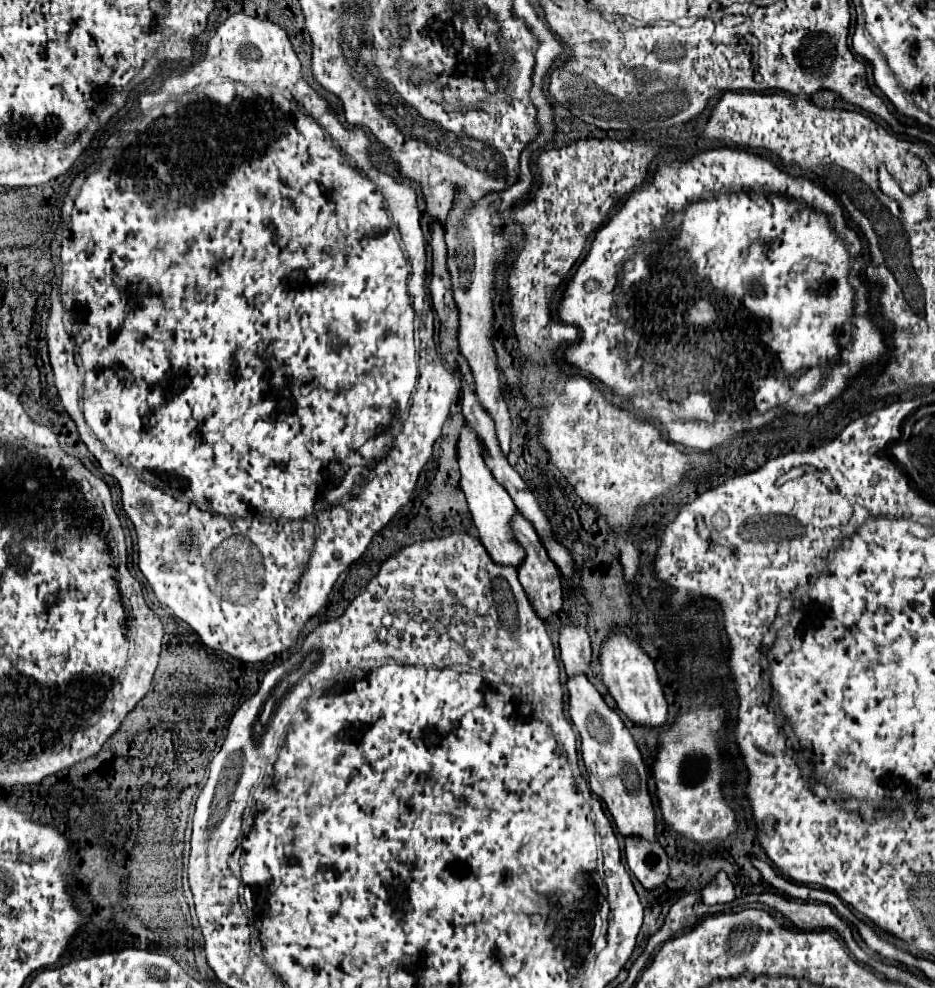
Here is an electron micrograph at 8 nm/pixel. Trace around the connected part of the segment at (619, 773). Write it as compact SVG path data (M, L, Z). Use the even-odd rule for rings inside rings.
M569 676L567 692L569 716L581 736L581 754L589 774L591 790L603 798L621 836L639 836L643 840L655 840L655 810L647 788L647 772L633 736L625 728L619 714L603 702L601 694L587 680L587 676Z

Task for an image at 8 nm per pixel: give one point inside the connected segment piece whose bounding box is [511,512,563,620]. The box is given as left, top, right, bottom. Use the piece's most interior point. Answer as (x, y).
(538, 575)

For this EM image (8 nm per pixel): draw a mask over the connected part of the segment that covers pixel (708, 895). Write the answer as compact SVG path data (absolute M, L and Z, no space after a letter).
M719 872L715 876L715 880L703 888L703 902L705 904L725 904L725 902L733 902L735 900L735 890L733 884L729 884L729 878L725 876L725 872Z

